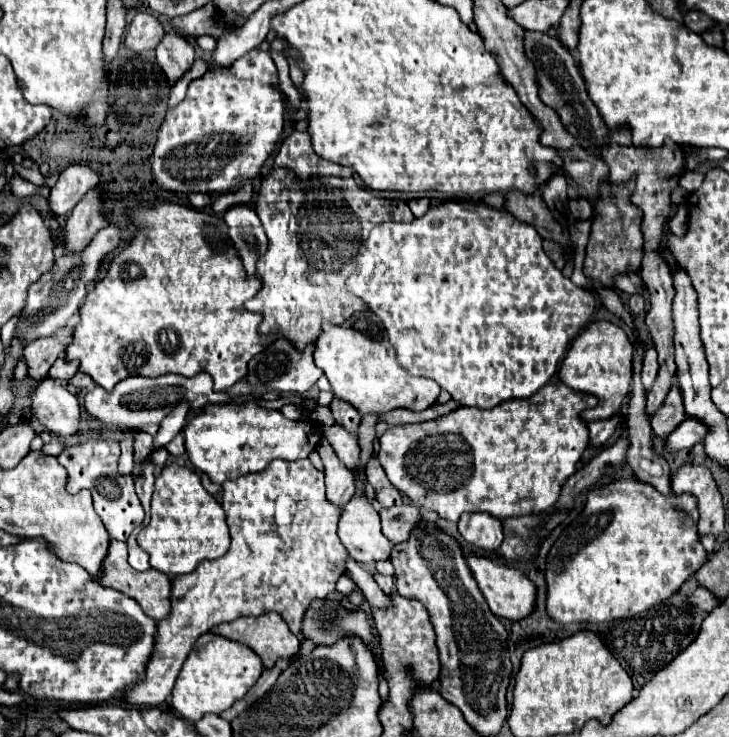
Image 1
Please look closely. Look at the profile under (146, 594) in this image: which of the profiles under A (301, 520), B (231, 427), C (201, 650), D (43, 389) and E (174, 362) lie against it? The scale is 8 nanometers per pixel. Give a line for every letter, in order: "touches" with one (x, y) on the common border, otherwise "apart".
A: touches (170, 602)
B: apart
C: apart
D: apart
E: apart

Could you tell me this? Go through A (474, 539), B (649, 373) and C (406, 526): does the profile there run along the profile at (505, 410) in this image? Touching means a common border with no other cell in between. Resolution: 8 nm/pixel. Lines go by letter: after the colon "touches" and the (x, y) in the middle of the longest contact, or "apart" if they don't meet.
A: touches (481, 512)
B: apart
C: touches (412, 503)

